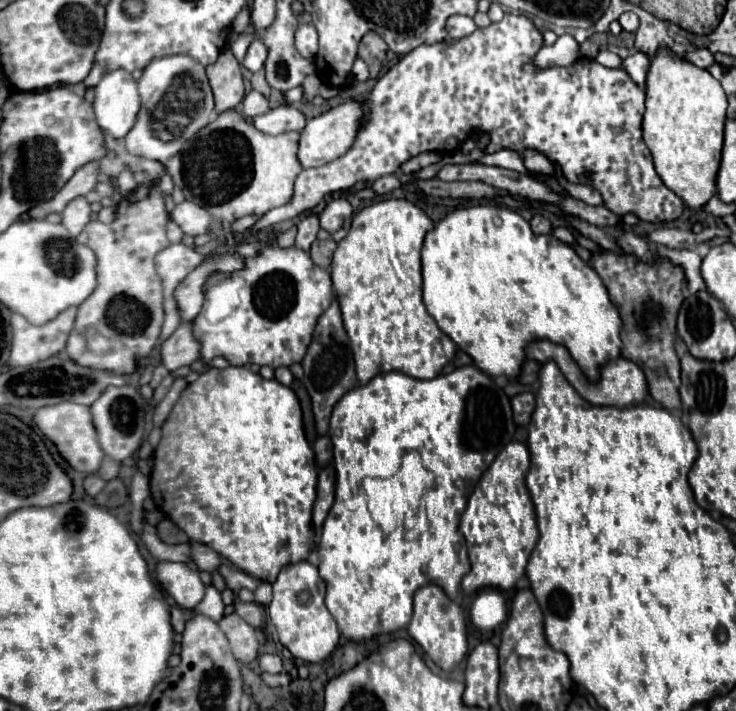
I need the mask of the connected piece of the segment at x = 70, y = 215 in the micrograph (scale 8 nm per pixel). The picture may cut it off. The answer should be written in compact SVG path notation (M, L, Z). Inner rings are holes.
M78 196L74 198L62 212L62 224L68 228L68 232L72 234L72 238L76 238L84 226L90 222L90 204L86 202L84 196Z

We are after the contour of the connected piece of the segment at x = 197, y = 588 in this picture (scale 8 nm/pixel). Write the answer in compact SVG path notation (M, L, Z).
M158 562L156 566L156 580L160 586L174 598L174 602L184 608L192 610L204 598L204 584L194 568L188 564L178 562Z

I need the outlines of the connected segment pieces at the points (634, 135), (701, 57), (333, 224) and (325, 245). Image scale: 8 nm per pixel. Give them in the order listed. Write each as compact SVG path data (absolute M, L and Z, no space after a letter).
M504 14L500 22L478 28L466 38L446 38L438 44L422 44L414 48L412 52L402 56L400 62L392 66L362 98L364 118L360 122L352 148L334 162L302 170L296 178L292 200L286 206L266 212L262 220L252 226L252 230L228 240L228 246L234 246L236 242L282 220L296 218L306 210L312 210L328 192L348 190L358 182L374 182L380 176L396 174L406 160L418 156L420 152L434 150L442 154L452 154L476 130L490 134L490 146L486 146L486 154L498 152L502 148L516 150L520 156L528 148L542 152L550 162L562 168L568 182L594 186L602 194L604 206L618 216L634 212L640 220L646 222L676 220L686 206L680 196L664 186L654 170L650 150L642 140L644 90L624 70L606 68L590 58L582 58L580 62L566 68L554 66L538 70L532 64L532 58L542 46L542 32L528 16Z
M688 52L686 58L700 68L710 68L714 64L714 54L712 52Z
M334 198L332 202L326 204L324 212L320 214L320 226L332 234L338 228L342 228L344 220L348 220L350 216L352 216L350 202L346 198Z
M328 238L328 240L316 240L314 242L314 246L310 248L310 258L318 264L318 266L322 266L322 268L330 268L330 264L332 264L332 254L334 254L334 250L336 250L336 242L332 240L332 238Z

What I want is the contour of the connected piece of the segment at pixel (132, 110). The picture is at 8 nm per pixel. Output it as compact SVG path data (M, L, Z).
M126 70L106 72L94 88L92 104L100 128L114 138L124 138L140 110L136 80Z

